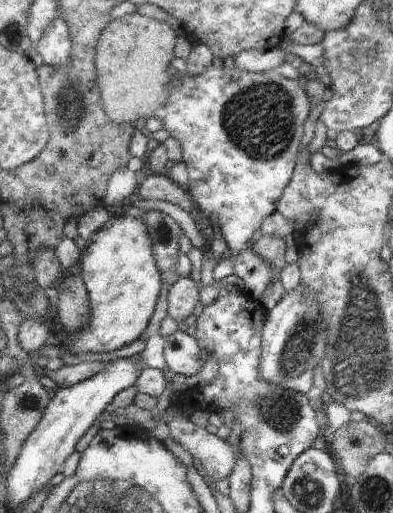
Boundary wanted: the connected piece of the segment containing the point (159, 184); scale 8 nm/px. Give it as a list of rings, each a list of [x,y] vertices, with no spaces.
[[[166,173],[149,175],[138,187],[134,199],[165,200],[176,204],[188,213],[195,207],[195,202],[186,187],[178,185]]]

